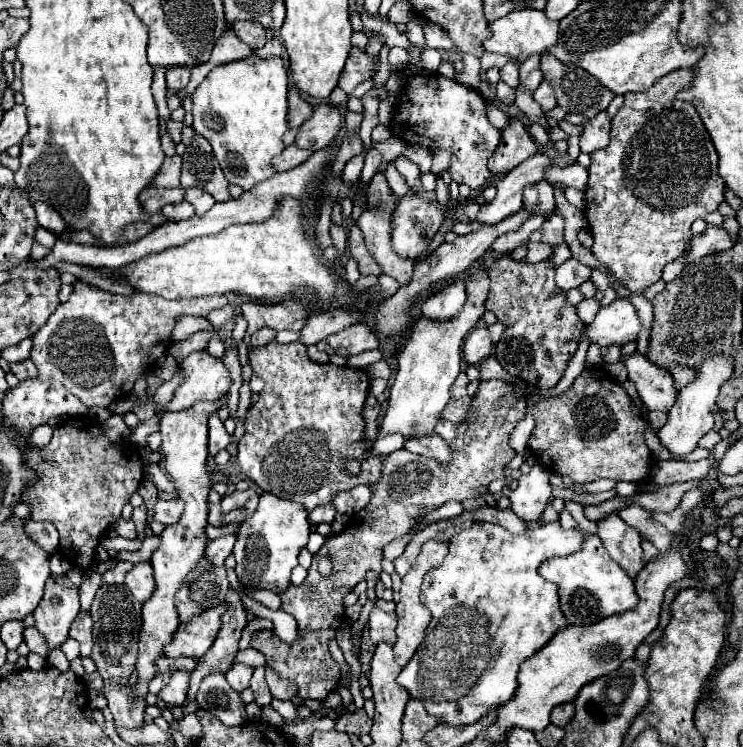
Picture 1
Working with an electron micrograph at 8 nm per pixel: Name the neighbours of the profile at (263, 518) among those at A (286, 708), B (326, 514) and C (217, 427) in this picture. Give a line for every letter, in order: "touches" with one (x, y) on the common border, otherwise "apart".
A: apart
B: touches (308, 519)
C: apart

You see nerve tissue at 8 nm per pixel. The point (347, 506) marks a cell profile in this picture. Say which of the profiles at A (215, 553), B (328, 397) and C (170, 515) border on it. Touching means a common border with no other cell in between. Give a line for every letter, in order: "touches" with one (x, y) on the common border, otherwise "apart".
A: apart
B: touches (349, 489)
C: apart

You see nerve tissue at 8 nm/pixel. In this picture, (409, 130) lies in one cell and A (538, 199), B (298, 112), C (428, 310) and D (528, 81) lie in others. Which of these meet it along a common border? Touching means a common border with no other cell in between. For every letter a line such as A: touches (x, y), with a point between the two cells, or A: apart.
A: apart
B: apart
C: apart
D: apart

